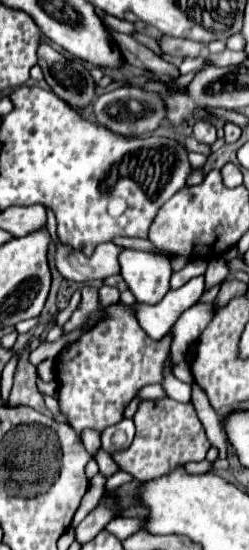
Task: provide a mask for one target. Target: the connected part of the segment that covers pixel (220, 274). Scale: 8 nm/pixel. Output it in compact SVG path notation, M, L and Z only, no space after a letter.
M212 258L210 260L210 272L206 272L206 288L212 288L214 284L220 284L230 274L228 264L224 258Z

